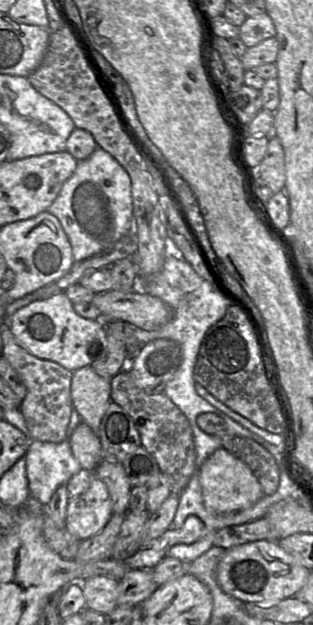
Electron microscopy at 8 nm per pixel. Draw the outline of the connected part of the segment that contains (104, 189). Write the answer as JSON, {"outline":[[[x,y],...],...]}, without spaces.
{"outline":[[[100,147],[83,160],[77,160],[73,174],[63,183],[55,200],[47,208],[60,222],[72,249],[74,262],[99,254],[134,228],[131,180],[126,170]]]}

